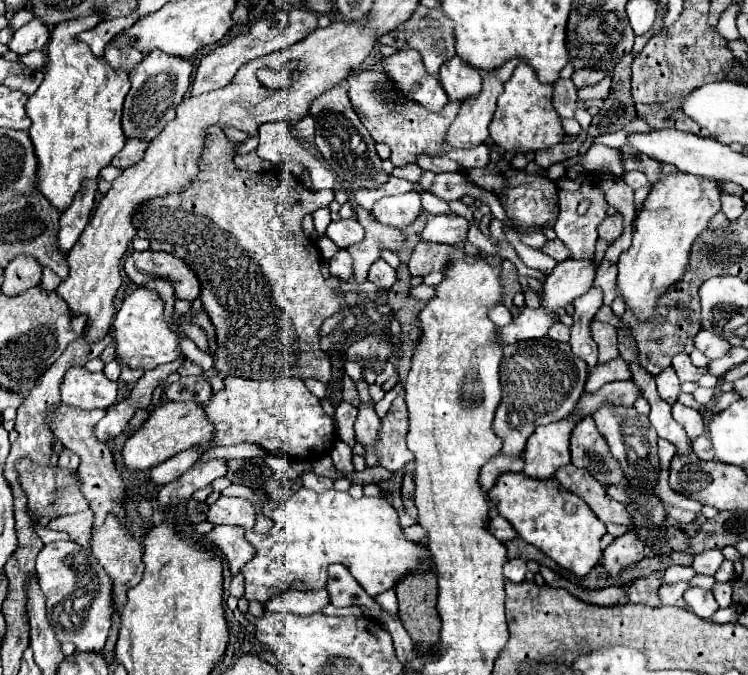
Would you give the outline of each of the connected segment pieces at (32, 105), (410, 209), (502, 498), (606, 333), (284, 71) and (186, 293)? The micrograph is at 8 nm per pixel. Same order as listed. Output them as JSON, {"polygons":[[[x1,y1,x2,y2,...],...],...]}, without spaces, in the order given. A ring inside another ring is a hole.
{"polygons":[[[94,11,88,17,62,21,52,29,50,45,48,45,48,61,44,65,44,81,40,83,36,93,30,95,26,103,28,117,32,119,32,127,28,133,32,137,38,157,38,191,60,211,66,211,66,207,72,203,76,191,82,187,82,181,96,179,98,173,110,165,112,157,126,143,120,117,122,117,124,97,130,91,128,71,112,69,104,57,96,57,86,43,78,41,78,35,82,31,96,27,100,21,102,17]],[[412,190,404,195,394,195,394,197,382,197,376,201,372,215,382,223,390,227,408,227,420,213,422,209,420,193]],[[502,473,500,481,488,491,488,497,498,499,498,513,512,523,520,539,544,551,560,567,584,577,600,561,600,539,606,527,596,519,592,509,578,495,566,491,556,477,530,479,524,473]],[[592,321,590,323,590,333,596,345,598,345,598,362,605,363,610,359,619,355,617,329,608,325,608,323,600,323,600,321]],[[288,61,288,63,284,63,284,67,280,71,262,67,256,71,256,77,268,89,286,89,292,85,292,71,296,69,296,65,298,65,296,61]],[[162,251,132,253,124,263,126,275,136,283,148,283,152,279,168,279,178,291,178,299,194,301,200,295,200,281,192,277,192,269,178,257]]]}

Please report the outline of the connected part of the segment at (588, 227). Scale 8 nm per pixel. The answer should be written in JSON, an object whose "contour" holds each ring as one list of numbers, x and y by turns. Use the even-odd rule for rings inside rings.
{"contour":[[582,183,580,191,560,191,558,193,560,215,554,223,554,231,560,241,572,251,572,259,584,259,594,253,596,227,606,217,606,199,598,185],[580,199,590,199,590,211,584,215,576,213]]}

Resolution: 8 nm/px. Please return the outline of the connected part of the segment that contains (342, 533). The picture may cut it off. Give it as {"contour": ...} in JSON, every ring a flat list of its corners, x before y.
{"contour":[[300,489,286,501,264,501,264,517,272,521,266,533,256,533,256,505,240,497,220,497,210,505,208,519,214,525,242,525,246,539,254,545,256,555,242,567,246,581,246,599,266,603,284,593,292,581,302,581,310,591,324,589,328,565,344,565,368,595,376,597,396,587,410,573,432,571,434,559,428,547,406,539,396,509,384,497,352,499,344,491,330,489,316,495,310,489]]}

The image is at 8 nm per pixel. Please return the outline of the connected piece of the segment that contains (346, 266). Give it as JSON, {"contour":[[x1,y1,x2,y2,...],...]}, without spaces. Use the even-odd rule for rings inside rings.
{"contour":[[340,249,330,259,330,273,344,279,344,281,352,281,352,257,346,249]]}

